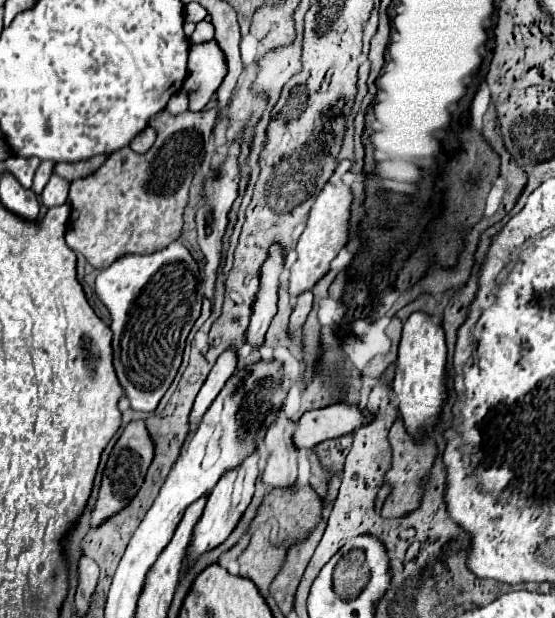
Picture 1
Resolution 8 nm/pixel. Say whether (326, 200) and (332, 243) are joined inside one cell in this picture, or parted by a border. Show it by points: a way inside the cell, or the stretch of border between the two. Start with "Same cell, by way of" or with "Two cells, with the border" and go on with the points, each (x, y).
Same cell, by way of (335, 240)

